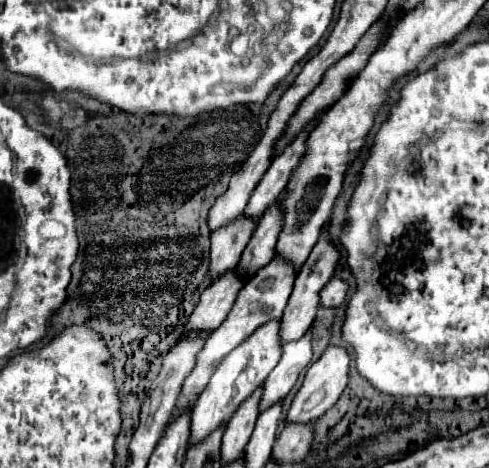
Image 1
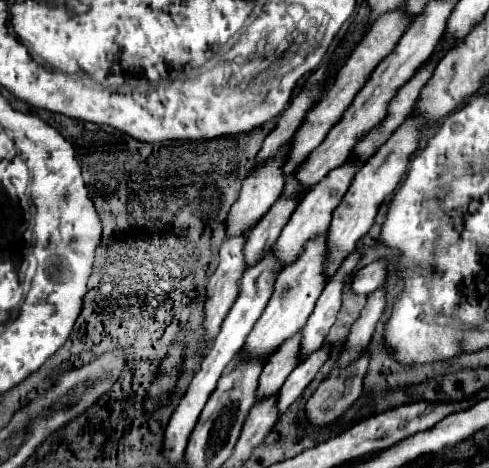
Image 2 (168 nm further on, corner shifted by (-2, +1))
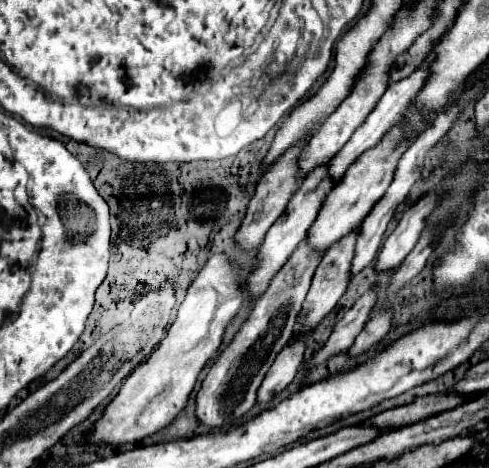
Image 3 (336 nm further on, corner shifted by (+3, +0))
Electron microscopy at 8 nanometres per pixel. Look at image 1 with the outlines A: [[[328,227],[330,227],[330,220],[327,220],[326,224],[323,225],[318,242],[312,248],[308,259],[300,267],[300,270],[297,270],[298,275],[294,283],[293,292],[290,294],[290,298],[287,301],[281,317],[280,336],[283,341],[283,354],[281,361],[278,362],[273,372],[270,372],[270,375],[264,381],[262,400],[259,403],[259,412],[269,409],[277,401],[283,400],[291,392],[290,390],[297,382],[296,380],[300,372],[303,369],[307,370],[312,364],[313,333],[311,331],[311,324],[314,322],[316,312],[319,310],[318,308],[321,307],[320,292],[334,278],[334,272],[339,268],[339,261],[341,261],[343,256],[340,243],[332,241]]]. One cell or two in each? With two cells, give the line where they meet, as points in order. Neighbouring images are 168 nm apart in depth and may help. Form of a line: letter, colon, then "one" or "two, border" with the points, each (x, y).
A: two, border (310, 328), (299, 338), (289, 340), (283, 344)

